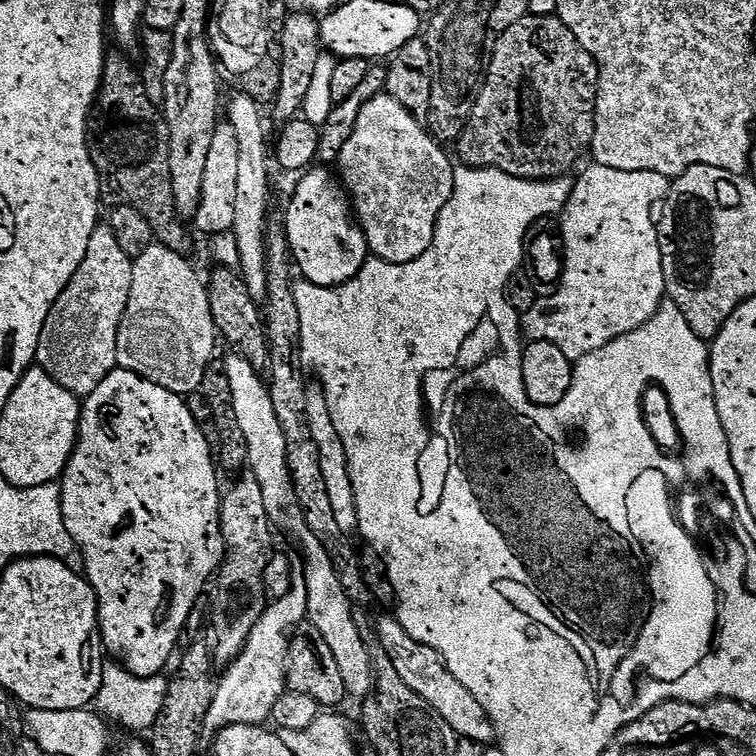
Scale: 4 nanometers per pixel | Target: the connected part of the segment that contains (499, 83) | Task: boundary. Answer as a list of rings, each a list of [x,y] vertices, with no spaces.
[[[523,16],[509,26],[490,49],[472,113],[454,144],[458,160],[460,155],[459,163],[470,168],[496,168],[523,180],[554,180],[558,176],[568,176],[592,146],[598,85],[600,67],[559,16]]]

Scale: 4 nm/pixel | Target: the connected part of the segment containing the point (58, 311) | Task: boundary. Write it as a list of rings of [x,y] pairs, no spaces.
[[[106,222],[97,223],[94,234],[90,234],[90,246],[86,250],[86,258],[82,258],[82,266],[74,270],[74,278],[58,294],[58,302],[46,314],[46,322],[42,326],[42,334],[38,338],[38,350],[35,363],[58,386],[70,390],[77,398],[87,398],[94,390],[98,390],[98,382],[115,372],[116,347],[118,346],[118,326],[122,322],[122,314],[126,312],[126,302],[130,302],[130,281],[134,278],[132,269],[133,257],[122,250],[118,238],[114,238],[114,230]]]

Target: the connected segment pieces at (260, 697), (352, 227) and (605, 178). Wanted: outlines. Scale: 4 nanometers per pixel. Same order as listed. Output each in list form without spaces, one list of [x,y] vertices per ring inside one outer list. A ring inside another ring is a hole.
[[[296,578],[288,593],[273,599],[264,609],[258,624],[250,630],[250,638],[246,638],[246,646],[223,669],[224,676],[222,672],[216,685],[214,702],[204,715],[205,733],[215,734],[223,728],[243,724],[264,726],[271,721],[274,702],[282,698],[288,687],[288,641],[307,619],[306,586],[303,579]]]
[[[336,186],[333,192],[296,192],[292,196],[292,201],[288,204],[288,213],[282,217],[284,226],[284,233],[288,236],[288,249],[292,251],[292,258],[295,267],[298,269],[299,275],[303,279],[309,280],[314,286],[322,286],[323,288],[336,288],[339,284],[350,282],[358,274],[358,270],[362,270],[362,266],[370,259],[368,251],[368,243],[364,237],[364,231],[360,228],[359,223],[353,219],[354,213],[350,207],[350,201],[343,189],[343,187]]]
[[[592,162],[589,163],[589,168],[581,174],[580,177],[575,177],[572,185],[572,193],[568,199],[568,204],[565,206],[562,213],[564,221],[558,224],[558,231],[562,237],[562,255],[564,257],[564,275],[560,277],[554,290],[549,296],[544,296],[541,300],[536,300],[528,308],[528,313],[525,311],[522,316],[522,332],[529,341],[545,340],[554,346],[558,346],[558,350],[562,350],[562,354],[566,354],[566,358],[573,362],[581,360],[586,354],[590,354],[594,350],[598,350],[602,346],[606,346],[610,342],[614,342],[614,338],[618,338],[622,334],[626,334],[630,330],[636,330],[638,326],[642,326],[650,319],[661,304],[665,301],[666,293],[664,290],[664,275],[662,274],[662,250],[658,242],[658,227],[657,217],[652,216],[652,207],[659,205],[664,197],[668,194],[670,187],[669,177],[662,174],[654,174],[650,170],[610,170],[610,166],[602,166],[601,164]]]

